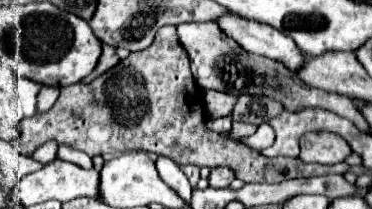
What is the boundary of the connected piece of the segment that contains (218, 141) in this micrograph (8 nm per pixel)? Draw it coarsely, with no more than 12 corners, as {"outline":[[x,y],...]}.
{"outline":[[176,26],[20,120],[16,144],[144,150],[245,183],[346,174],[204,128]]}

